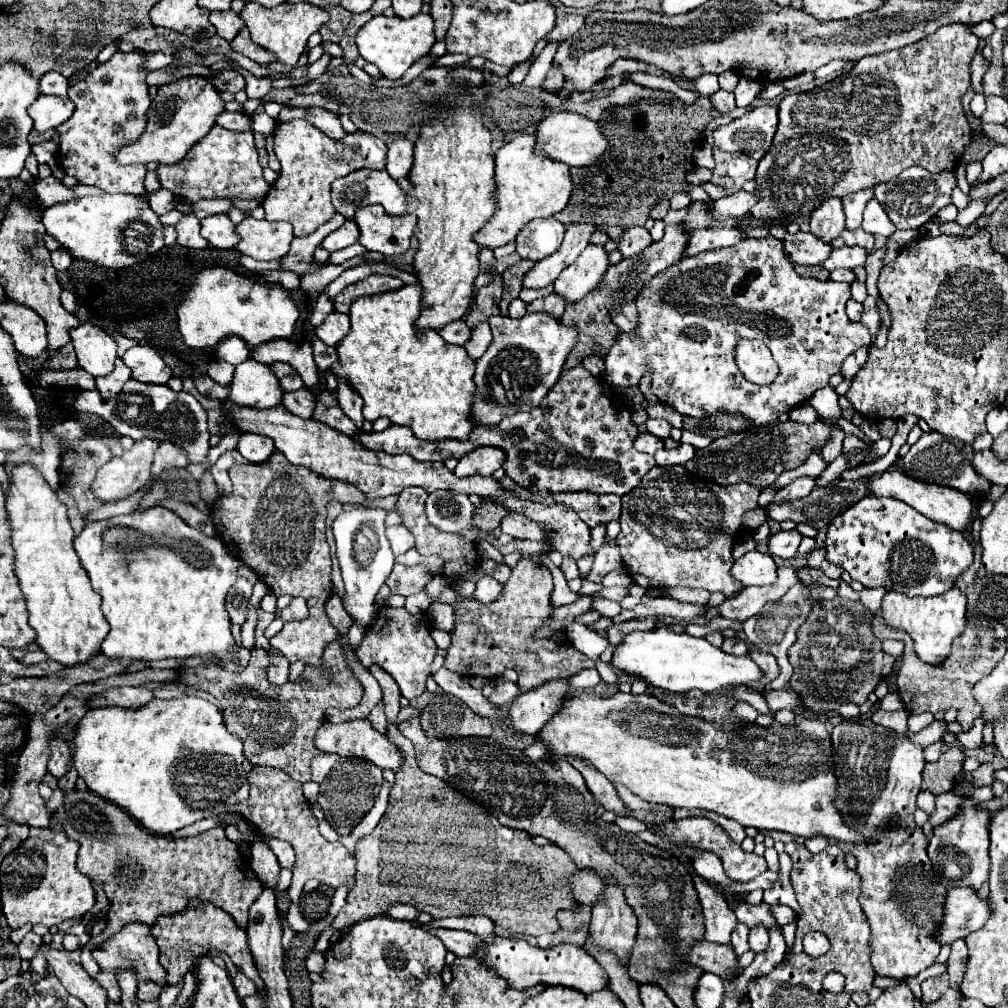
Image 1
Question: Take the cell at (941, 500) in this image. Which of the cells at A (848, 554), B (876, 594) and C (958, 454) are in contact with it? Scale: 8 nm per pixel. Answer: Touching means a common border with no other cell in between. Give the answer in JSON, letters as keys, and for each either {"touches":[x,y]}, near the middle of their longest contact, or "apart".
{"A":{"touches":[919,512]},"B":"apart","C":{"touches":[928,482]}}

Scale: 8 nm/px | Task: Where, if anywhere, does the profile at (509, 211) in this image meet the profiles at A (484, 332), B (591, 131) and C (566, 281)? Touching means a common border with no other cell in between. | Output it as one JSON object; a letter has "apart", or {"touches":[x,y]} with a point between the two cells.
{"A":"apart","B":{"touches":[547,156]},"C":"apart"}

